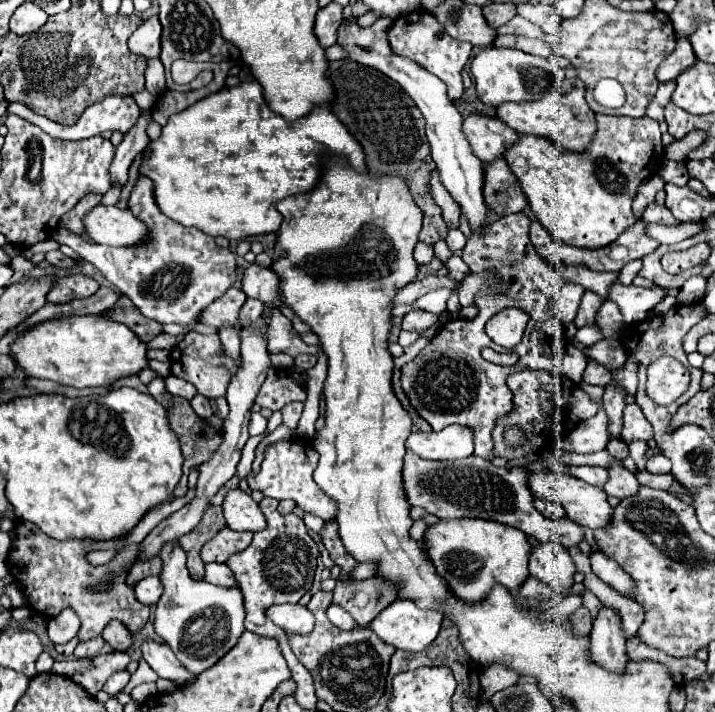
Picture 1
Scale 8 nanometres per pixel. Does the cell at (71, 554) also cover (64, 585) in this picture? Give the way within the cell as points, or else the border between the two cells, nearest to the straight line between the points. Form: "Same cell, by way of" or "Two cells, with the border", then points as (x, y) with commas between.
Same cell, by way of (70, 570)

